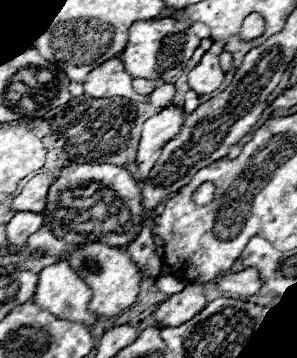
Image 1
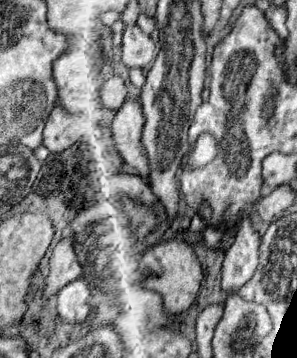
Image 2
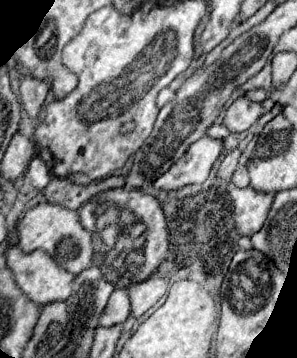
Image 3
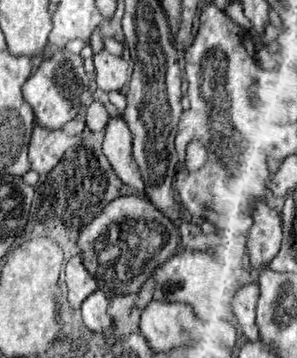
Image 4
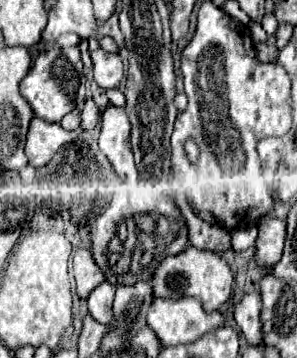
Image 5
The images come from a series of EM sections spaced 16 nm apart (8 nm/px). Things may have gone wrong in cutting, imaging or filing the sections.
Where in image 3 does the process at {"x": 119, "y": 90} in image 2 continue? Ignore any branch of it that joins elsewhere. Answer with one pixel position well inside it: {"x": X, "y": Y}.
{"x": 228, "y": 163}

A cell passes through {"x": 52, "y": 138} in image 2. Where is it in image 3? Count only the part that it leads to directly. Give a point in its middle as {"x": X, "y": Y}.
{"x": 251, "y": 206}

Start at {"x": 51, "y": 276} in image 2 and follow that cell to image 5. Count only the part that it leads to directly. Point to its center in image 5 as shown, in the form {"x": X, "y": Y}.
{"x": 88, "y": 276}

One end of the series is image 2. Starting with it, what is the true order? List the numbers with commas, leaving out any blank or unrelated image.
2, 4, 1, 5, 3

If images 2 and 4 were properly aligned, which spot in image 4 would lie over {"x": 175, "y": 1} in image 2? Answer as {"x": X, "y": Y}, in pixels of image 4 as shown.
{"x": 139, "y": 14}

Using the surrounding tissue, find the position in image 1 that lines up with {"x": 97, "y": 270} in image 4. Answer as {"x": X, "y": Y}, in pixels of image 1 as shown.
{"x": 54, "y": 201}

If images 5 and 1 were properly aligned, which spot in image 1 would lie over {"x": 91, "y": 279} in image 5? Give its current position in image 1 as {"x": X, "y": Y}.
{"x": 33, "y": 202}

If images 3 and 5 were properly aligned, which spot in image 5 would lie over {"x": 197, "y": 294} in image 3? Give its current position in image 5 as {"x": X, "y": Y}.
{"x": 45, "y": 241}

